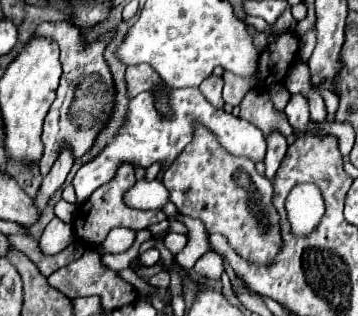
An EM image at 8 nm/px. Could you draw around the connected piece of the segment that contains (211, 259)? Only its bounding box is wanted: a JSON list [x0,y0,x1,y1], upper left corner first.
[194,252,224,278]

